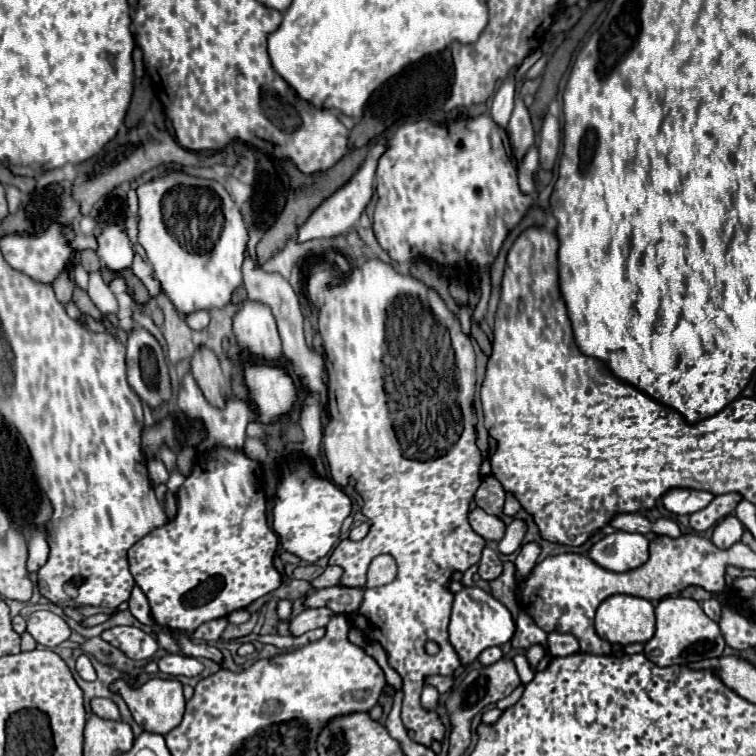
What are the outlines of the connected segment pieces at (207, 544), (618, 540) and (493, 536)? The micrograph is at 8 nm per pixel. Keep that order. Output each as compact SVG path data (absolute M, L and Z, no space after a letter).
M213 449L211 455L201 455L177 493L177 517L165 527L151 531L129 549L131 575L147 595L151 617L159 627L191 633L201 623L227 617L281 585L281 575L273 567L273 555L279 539L267 525L265 495L261 485L253 485L253 473L259 479L261 465L245 457L243 451Z
M615 531L599 539L587 555L607 571L629 571L643 565L649 559L647 537L641 533Z
M473 509L469 513L469 523L475 533L485 541L501 541L505 533L505 523L497 515L487 515L483 509Z

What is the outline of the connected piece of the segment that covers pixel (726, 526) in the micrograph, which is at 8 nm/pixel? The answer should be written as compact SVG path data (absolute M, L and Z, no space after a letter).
M729 515L715 525L711 541L719 549L729 549L733 543L741 541L741 535L743 535L743 525L739 523L739 519L735 515Z

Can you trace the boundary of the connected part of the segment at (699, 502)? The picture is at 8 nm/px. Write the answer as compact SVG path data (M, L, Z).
M673 488L661 497L661 503L667 511L675 515L691 515L709 505L713 495L708 491L687 488Z

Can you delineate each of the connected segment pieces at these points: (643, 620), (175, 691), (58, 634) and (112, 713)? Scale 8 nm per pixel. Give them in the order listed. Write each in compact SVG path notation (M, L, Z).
M611 595L597 607L595 631L609 643L647 643L655 633L653 605L633 595Z
M149 679L137 689L121 687L133 719L151 733L167 735L181 723L185 711L183 685L177 679Z
M35 611L27 617L27 631L39 645L57 647L69 639L71 627L51 611Z
M93 699L91 701L91 709L93 709L93 713L97 713L103 719L113 719L113 721L121 719L119 707L111 699Z

